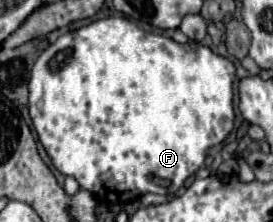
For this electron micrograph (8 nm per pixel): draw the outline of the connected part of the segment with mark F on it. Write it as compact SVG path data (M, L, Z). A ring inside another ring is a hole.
M111 16L111 18L95 20L95 22L79 28L79 30L75 30L75 32L67 32L67 34L59 36L57 42L53 42L37 58L37 62L31 70L31 80L29 80L29 112L31 112L33 126L39 134L41 144L45 146L47 154L53 160L53 166L61 174L73 176L79 182L79 186L85 188L85 190L91 190L95 197L101 200L99 202L125 204L129 200L135 200L135 198L143 196L145 192L174 195L183 186L183 182L205 164L207 148L211 148L213 144L223 142L227 138L227 134L233 130L233 80L235 80L233 64L227 58L223 58L219 54L213 54L207 46L203 46L199 42L177 44L175 40L171 40L167 36L137 28L127 18Z

